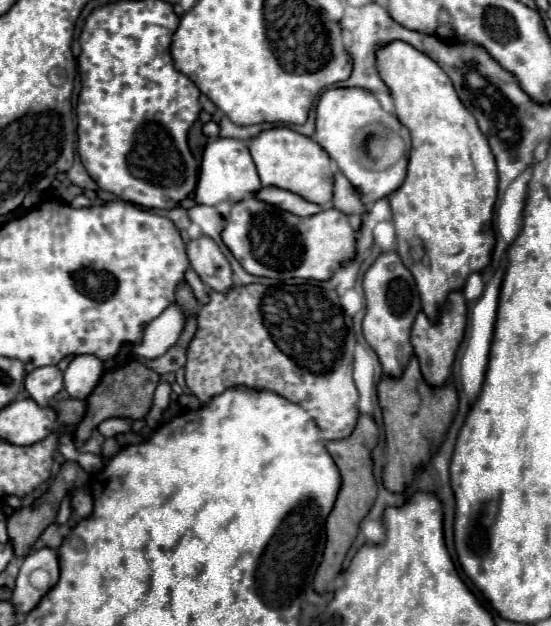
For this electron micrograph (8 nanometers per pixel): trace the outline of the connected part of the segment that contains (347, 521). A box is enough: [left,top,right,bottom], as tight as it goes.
[312,415,378,593]

